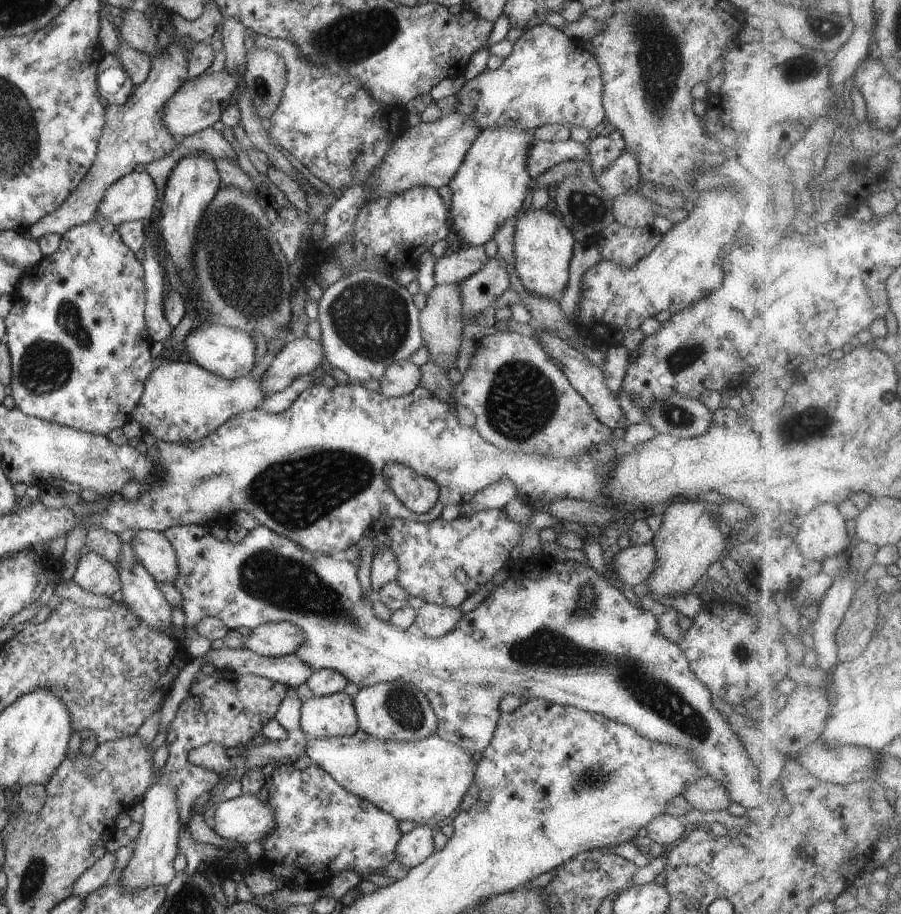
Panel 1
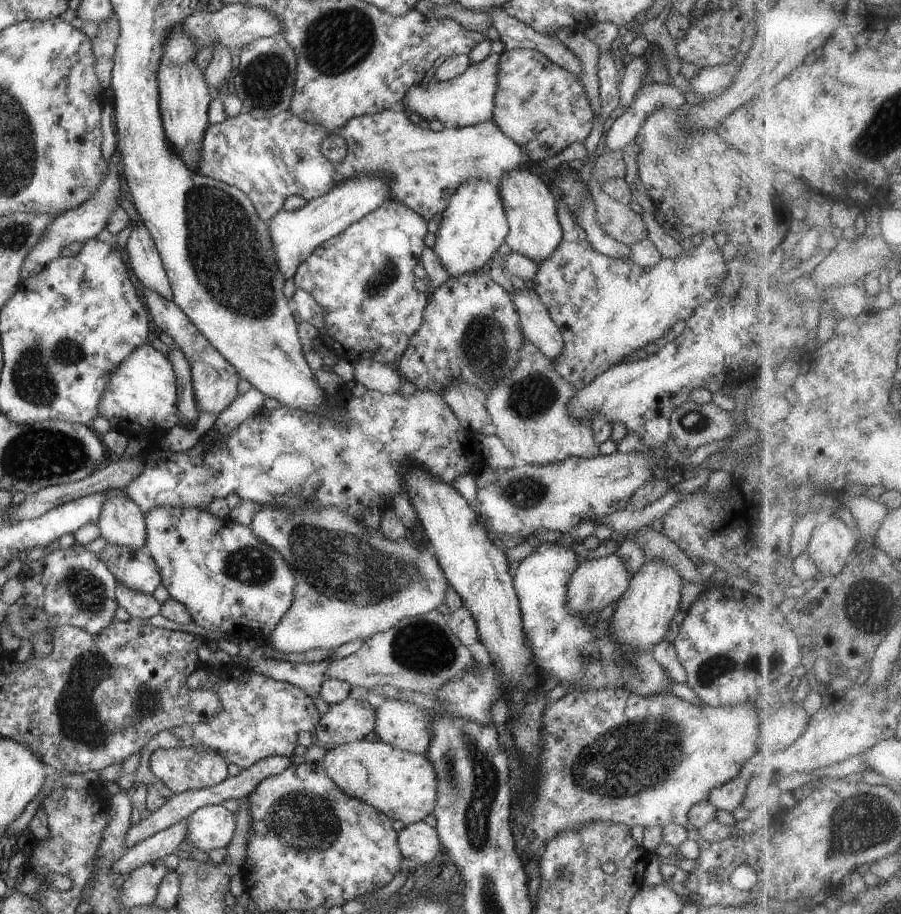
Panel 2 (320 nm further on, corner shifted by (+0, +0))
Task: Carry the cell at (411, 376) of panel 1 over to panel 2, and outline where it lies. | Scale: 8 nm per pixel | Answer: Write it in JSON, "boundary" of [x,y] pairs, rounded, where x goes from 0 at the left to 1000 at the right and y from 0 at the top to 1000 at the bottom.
{"boundary":[[[404,391],[393,400],[392,417],[398,418],[411,428],[431,432],[444,429],[450,419],[437,399],[421,398]]]}

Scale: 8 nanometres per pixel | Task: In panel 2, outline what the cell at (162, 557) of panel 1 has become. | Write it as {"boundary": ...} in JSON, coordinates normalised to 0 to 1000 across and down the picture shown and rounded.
{"boundary":[[[135,535],[118,536],[113,551],[113,565],[109,578],[120,595],[138,597],[147,604],[160,602],[162,597],[161,563],[147,547],[140,545]]]}

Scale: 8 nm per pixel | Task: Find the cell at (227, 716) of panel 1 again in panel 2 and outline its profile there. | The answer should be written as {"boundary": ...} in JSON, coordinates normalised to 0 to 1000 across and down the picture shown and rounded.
{"boundary":[[[221,729],[206,744],[209,753],[212,756],[232,756],[240,757],[242,766],[244,766],[244,776],[234,784],[234,788],[225,789],[224,792],[202,792],[198,795],[189,796],[189,799],[178,800],[170,805],[155,822],[155,836],[152,840],[152,851],[149,853],[149,860],[160,858],[163,864],[163,873],[160,887],[165,889],[175,886],[181,880],[184,880],[193,867],[189,864],[179,853],[165,842],[165,832],[169,823],[173,819],[193,819],[202,817],[213,818],[233,818],[244,825],[253,836],[260,835],[266,841],[275,840],[283,834],[301,827],[322,827],[326,825],[331,812],[331,803],[333,801],[347,801],[351,792],[355,788],[356,781],[349,772],[347,763],[340,759],[332,751],[311,746],[303,742],[297,742],[293,737],[286,737],[282,733],[273,731],[260,731],[260,729],[251,729],[251,731],[242,731],[239,733],[226,733]]]}

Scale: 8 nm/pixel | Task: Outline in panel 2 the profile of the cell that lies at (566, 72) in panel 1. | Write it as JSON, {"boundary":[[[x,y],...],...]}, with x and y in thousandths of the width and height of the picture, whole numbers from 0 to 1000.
{"boundary":[[[544,59],[536,68],[522,70],[512,83],[499,89],[486,90],[482,85],[469,88],[468,92],[455,96],[443,117],[465,125],[468,130],[478,135],[489,133],[494,141],[508,141],[517,138],[546,132],[548,105],[553,96],[553,72],[555,61]]]}

